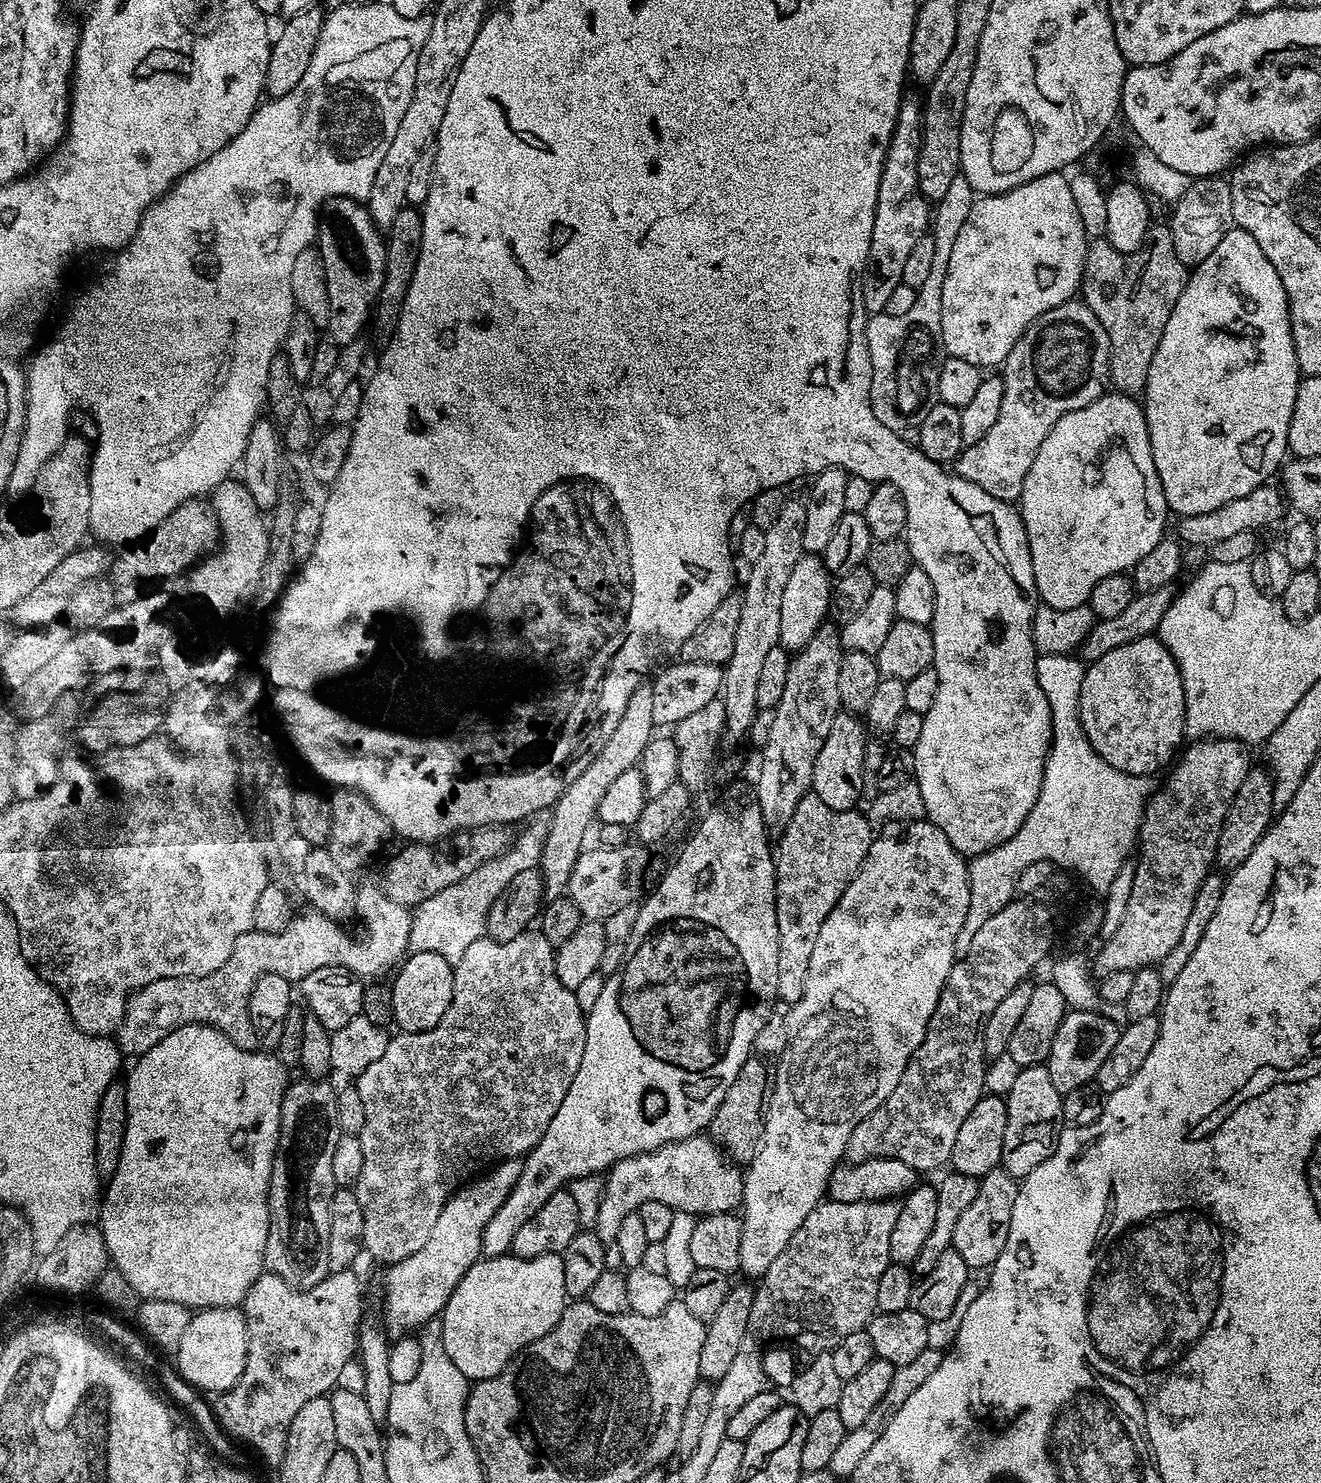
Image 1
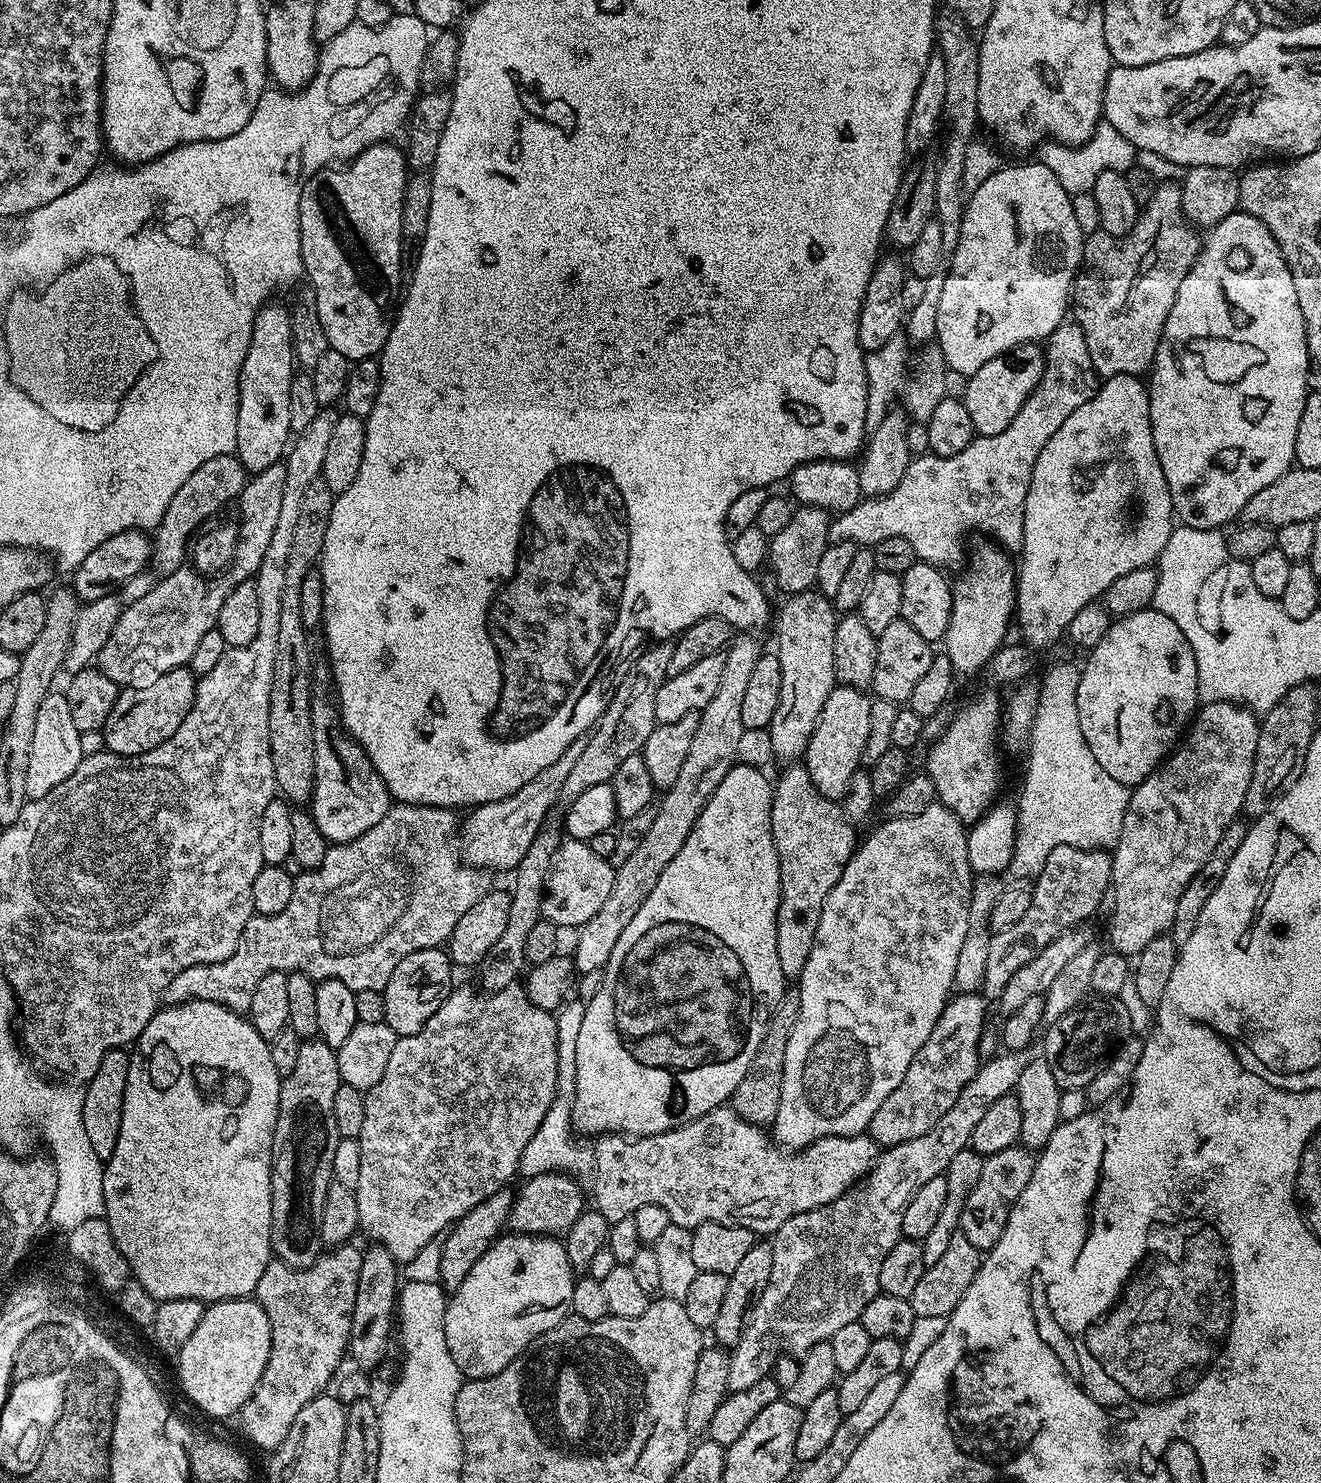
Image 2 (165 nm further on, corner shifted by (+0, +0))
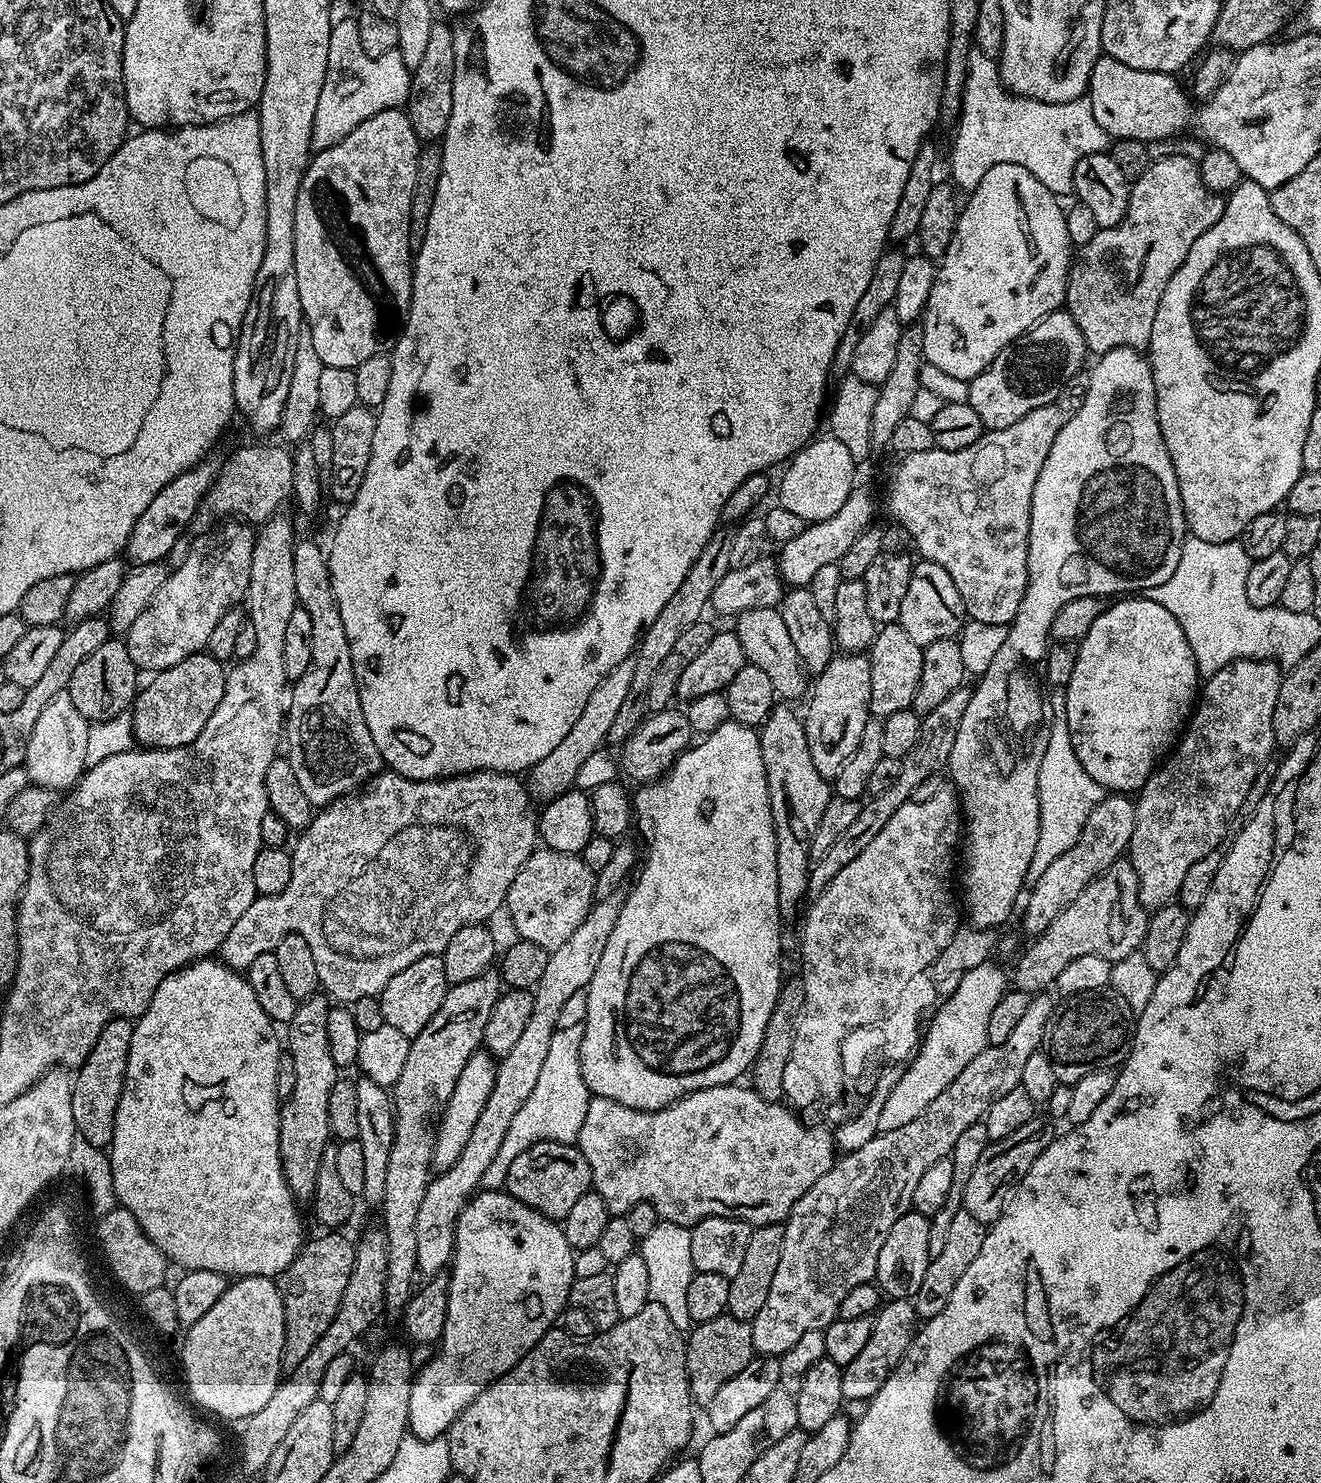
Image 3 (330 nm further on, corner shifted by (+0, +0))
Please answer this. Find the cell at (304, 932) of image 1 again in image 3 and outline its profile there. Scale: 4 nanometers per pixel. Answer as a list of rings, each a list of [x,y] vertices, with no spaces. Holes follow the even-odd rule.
[[[391,770],[381,771],[362,790],[342,796],[333,804],[323,805],[313,815],[312,821],[297,835],[300,837],[297,838],[296,845],[295,840],[291,845],[292,873],[286,890],[282,890],[282,894],[257,895],[250,910],[246,910],[246,914],[242,914],[238,922],[234,922],[230,934],[226,934],[220,944],[219,959],[229,968],[247,970],[250,962],[258,958],[258,954],[275,952],[278,942],[282,942],[282,938],[293,932],[306,938],[306,946],[310,946],[314,963],[318,965],[320,987],[333,1001],[351,1002],[367,996],[379,997],[380,991],[384,989],[386,982],[390,982],[390,978],[394,978],[394,974],[402,974],[402,970],[418,962],[418,958],[441,955],[450,938],[454,938],[454,934],[458,934],[462,926],[484,924],[499,908],[501,911],[505,907],[508,891],[518,870],[538,848],[538,816],[528,806],[528,800],[530,801],[530,794],[521,777],[511,772],[465,772],[462,776],[446,776],[439,780],[411,780]]]

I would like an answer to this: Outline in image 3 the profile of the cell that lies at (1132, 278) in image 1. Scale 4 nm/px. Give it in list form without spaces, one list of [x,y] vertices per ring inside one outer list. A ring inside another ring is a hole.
[[[1188,156],[1153,159],[1146,174],[1131,181],[1122,222],[1099,229],[1090,242],[1077,247],[1068,273],[1064,304],[1078,322],[1089,353],[1103,354],[1115,348],[1147,349],[1166,282],[1186,262],[1190,246],[1222,218],[1224,201],[1221,193],[1211,192],[1202,182],[1199,163]]]

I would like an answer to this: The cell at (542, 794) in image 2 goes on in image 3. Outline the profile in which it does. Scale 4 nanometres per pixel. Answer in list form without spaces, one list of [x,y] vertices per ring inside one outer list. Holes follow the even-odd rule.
[[[629,658],[618,662],[614,670],[607,672],[602,682],[598,682],[594,694],[590,694],[586,706],[582,706],[582,714],[578,714],[578,722],[570,726],[566,738],[562,738],[562,742],[558,742],[558,746],[554,746],[554,750],[550,750],[550,754],[546,754],[546,758],[542,758],[542,762],[538,762],[527,773],[526,788],[535,799],[537,796],[540,802],[547,802],[569,791],[575,785],[578,770],[582,770],[586,758],[590,758],[590,754],[601,751],[605,747],[610,725],[618,715],[618,710],[622,710],[622,702],[626,702],[626,694],[630,694],[630,682],[634,682],[635,665],[635,659]]]

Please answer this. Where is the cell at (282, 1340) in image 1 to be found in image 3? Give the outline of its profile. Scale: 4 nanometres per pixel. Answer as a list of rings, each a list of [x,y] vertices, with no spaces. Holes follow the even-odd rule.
[[[320,1234],[317,1240],[309,1239],[304,1247],[290,1262],[285,1272],[278,1277],[278,1287],[284,1307],[284,1359],[285,1369],[291,1370],[306,1358],[310,1346],[326,1334],[338,1314],[338,1302],[346,1294],[346,1282],[354,1270],[356,1250],[353,1241],[348,1241],[344,1234]]]

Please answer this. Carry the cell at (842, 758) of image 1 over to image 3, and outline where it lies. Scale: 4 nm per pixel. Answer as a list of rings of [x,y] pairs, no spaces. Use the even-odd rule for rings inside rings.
[[[836,654],[833,655],[831,662],[826,666],[826,670],[822,670],[811,681],[810,696],[812,692],[812,701],[808,704],[808,713],[803,713],[804,729],[806,730],[806,742],[810,746],[810,758],[814,758],[814,767],[817,768],[818,774],[822,774],[822,778],[829,782],[835,781],[838,774],[842,774],[842,766],[846,766],[846,762],[850,762],[850,758],[854,754],[854,750],[858,750],[858,742],[862,742],[862,730],[866,730],[866,722],[870,719],[868,711],[868,699],[870,698],[870,662],[867,655],[864,654]]]

